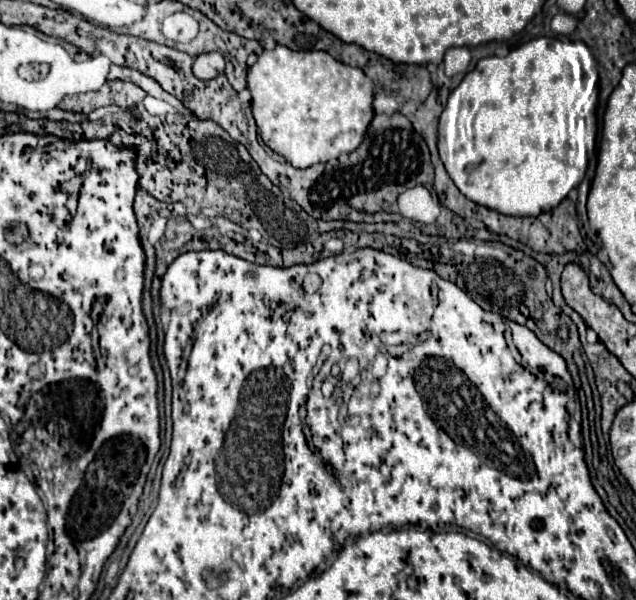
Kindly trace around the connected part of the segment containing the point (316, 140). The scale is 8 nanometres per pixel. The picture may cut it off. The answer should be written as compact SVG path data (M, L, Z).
M280 43L274 49L264 49L248 69L248 89L252 93L252 113L262 141L300 169L336 159L340 153L354 151L362 143L374 115L372 79L366 77L360 67L344 65L326 51L292 51Z

